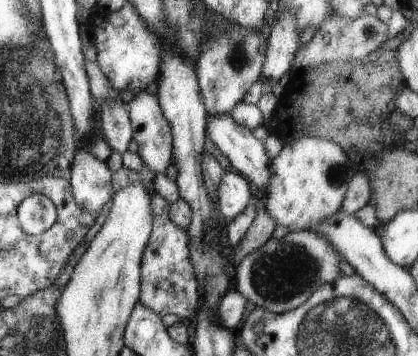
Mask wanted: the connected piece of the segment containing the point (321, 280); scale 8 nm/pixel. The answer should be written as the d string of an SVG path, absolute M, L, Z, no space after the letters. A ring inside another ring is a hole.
M300 230L288 232L280 239L270 238L259 250L246 255L240 263L236 264L236 287L248 301L252 301L256 306L263 307L268 312L282 314L285 311L296 309L307 302L315 291L318 291L324 283L334 283L342 271L340 263L343 257L315 230Z

